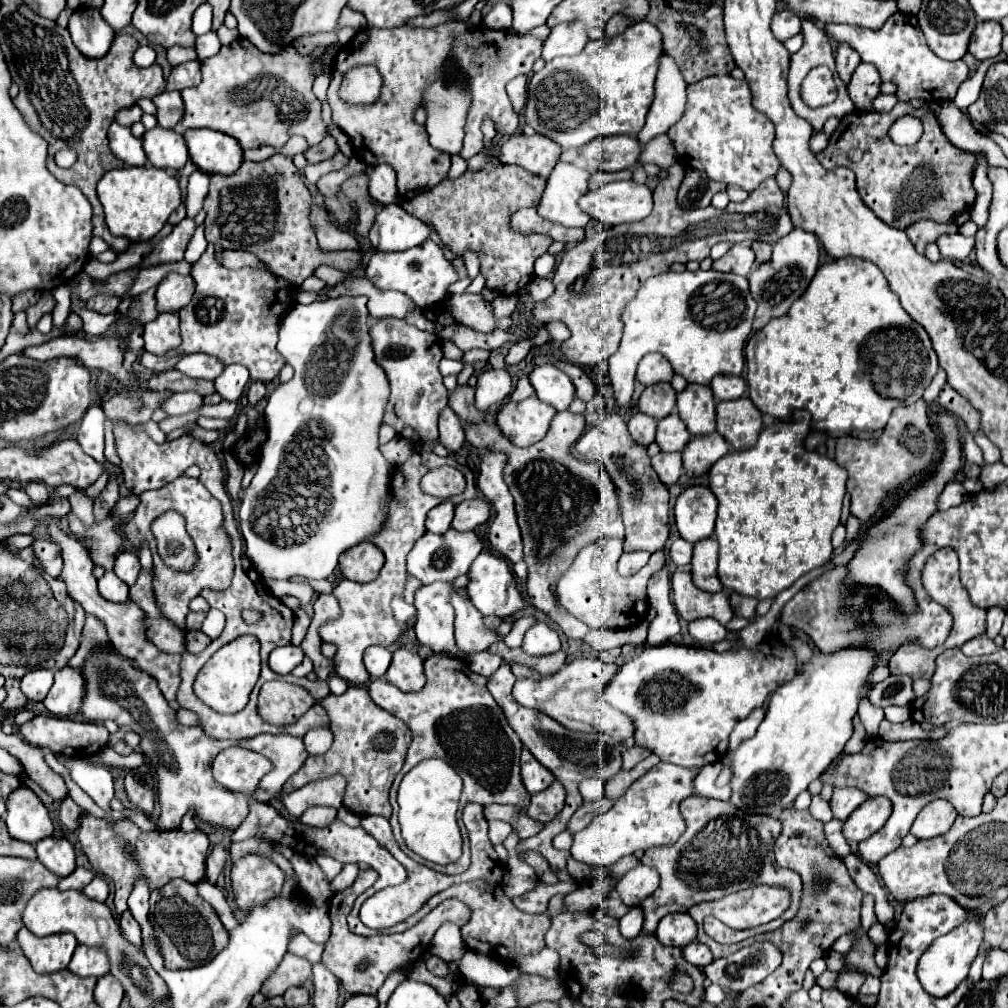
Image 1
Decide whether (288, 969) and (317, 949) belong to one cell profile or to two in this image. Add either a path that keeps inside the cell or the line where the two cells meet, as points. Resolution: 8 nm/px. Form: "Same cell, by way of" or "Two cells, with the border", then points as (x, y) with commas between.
Two cells, with the border (288, 952), (306, 958), (307, 960), (309, 960), (311, 966)

